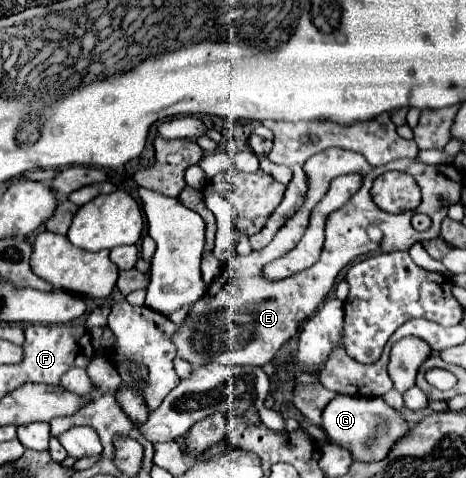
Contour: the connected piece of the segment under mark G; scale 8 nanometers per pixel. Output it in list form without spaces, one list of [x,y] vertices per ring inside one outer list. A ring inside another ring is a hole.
[[[335,396],[323,410],[323,430],[331,442],[345,446],[353,452],[353,458],[359,462],[381,460],[387,456],[395,440],[399,440],[407,430],[407,420],[393,408],[389,408],[383,398],[353,398],[353,396]]]

